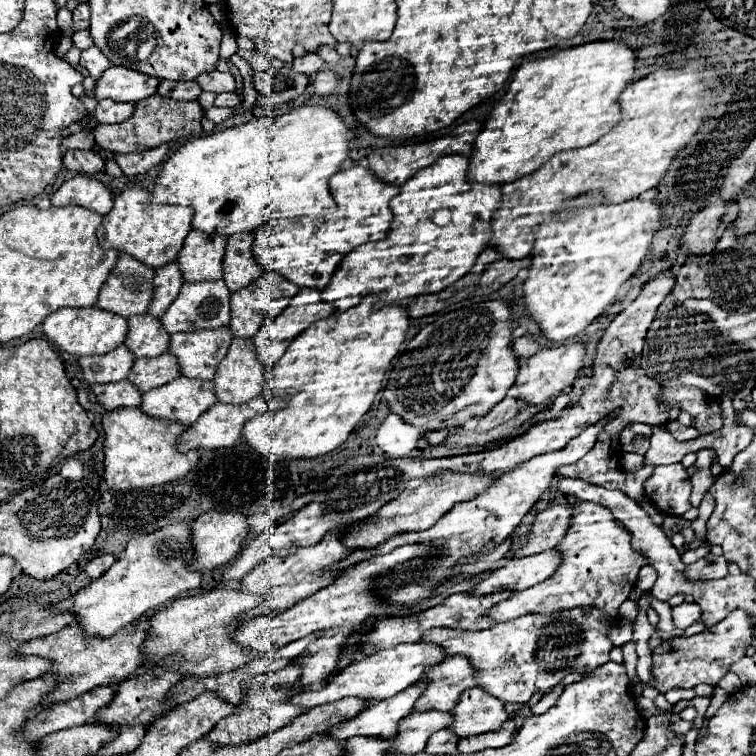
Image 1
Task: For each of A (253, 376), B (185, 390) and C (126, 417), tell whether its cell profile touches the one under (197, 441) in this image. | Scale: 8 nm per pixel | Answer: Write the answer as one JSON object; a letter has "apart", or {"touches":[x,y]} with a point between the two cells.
{"A":{"touches":[242,402]},"B":{"touches":[203,413]},"C":{"touches":[177,443]}}

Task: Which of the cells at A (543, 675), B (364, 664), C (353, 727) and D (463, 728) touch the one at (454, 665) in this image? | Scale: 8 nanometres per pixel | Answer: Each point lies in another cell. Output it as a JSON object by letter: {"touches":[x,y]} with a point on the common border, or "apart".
{"A":{"touches":[469,664]},"B":{"touches":[434,667]},"C":{"touches":[421,693]},"D":{"touches":[460,696]}}

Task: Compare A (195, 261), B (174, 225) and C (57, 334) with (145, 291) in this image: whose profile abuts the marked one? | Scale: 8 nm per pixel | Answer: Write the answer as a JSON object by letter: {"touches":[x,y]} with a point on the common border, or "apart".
{"A":"apart","B":{"touches":[138,260]},"C":{"touches":[111,311]}}

